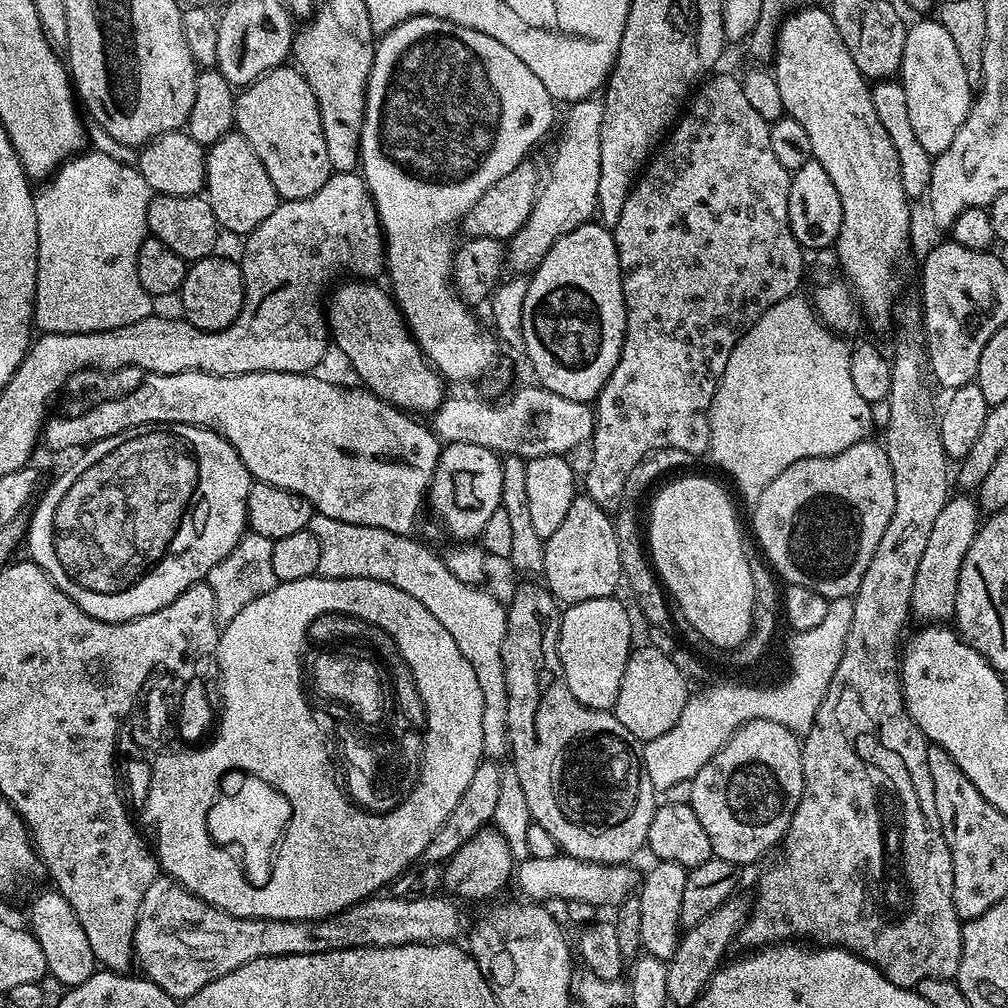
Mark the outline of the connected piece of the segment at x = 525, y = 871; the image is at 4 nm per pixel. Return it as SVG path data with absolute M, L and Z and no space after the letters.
M557 854L554 858L524 858L514 868L514 884L520 887L521 897L532 902L548 902L544 900L577 900L580 904L612 904L619 906L623 900L633 895L638 888L638 872L627 863L623 864L599 864L589 860L579 860L573 856Z

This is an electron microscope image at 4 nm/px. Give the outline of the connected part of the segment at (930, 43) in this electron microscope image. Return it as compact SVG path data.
M920 18L917 24L914 22L908 24L908 33L906 34L906 50L902 50L902 62L900 63L900 70L898 79L900 85L906 90L906 106L910 113L910 123L914 129L914 135L918 138L920 143L926 150L926 154L930 154L933 158L940 156L942 150L946 150L946 146L950 146L950 142L954 142L954 134L958 134L958 130L962 130L962 122L966 122L966 118L972 109L972 101L974 99L974 86L966 78L966 69L962 66L962 57L958 55L958 50L954 47L954 41L950 39L950 33L946 31L946 26L942 26L939 19L932 18L932 20L924 20L928 18Z

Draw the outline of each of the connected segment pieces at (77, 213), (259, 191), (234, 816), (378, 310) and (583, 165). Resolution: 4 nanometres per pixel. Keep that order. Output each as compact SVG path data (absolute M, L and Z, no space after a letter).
M84 150L65 160L50 177L50 183L35 193L36 217L38 218L38 270L36 271L36 311L34 313L34 324L41 333L55 334L58 332L109 332L122 326L130 326L134 322L142 322L147 316L153 315L153 297L142 290L142 282L138 282L138 250L142 242L149 235L148 230L148 207L154 195L152 187L142 178L139 167L124 165L108 158L106 154L93 150Z
M235 130L227 132L218 142L207 145L206 174L204 175L204 192L210 210L214 210L217 225L226 231L234 231L247 237L282 203L274 190L274 182L270 182L270 174L266 174L266 166L258 162L258 154L254 154L254 146L246 142L246 138Z
M227 763L221 768L220 788L214 797L207 799L208 808L204 812L204 836L208 836L210 842L214 842L214 846L222 849L231 860L240 862L244 870L250 872L254 882L260 882L260 878L272 876L272 860L282 854L282 845L286 842L284 832L288 829L293 807L290 806L288 798L282 794L282 790L276 788L276 785L271 785L271 781L264 779L257 771L230 766Z
M352 278L347 282L349 284L337 283L337 288L331 289L326 304L328 330L335 351L337 348L348 359L349 366L361 380L357 381L387 404L409 414L435 412L446 399L445 381L417 346L395 299L385 289L384 293L376 282L364 278Z
M601 95L590 96L586 99L575 101L571 105L568 117L560 128L560 137L556 140L556 149L552 152L552 165L546 168L546 179L539 189L536 201L532 207L530 218L514 234L506 248L506 260L516 274L528 274L542 262L542 258L554 246L559 236L570 234L570 230L578 230L578 226L589 223L597 211L598 181L601 174L601 126L602 112L606 109Z

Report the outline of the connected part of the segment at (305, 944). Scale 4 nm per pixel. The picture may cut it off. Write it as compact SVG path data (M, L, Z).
M165 874L150 882L142 898L132 943L139 971L177 1002L190 999L202 986L210 986L214 978L222 978L222 974L230 974L230 970L238 970L238 966L254 962L254 958L452 942L460 932L461 905L444 894L413 900L377 894L330 918L255 920L226 914L207 904L195 891L187 892L180 883Z

